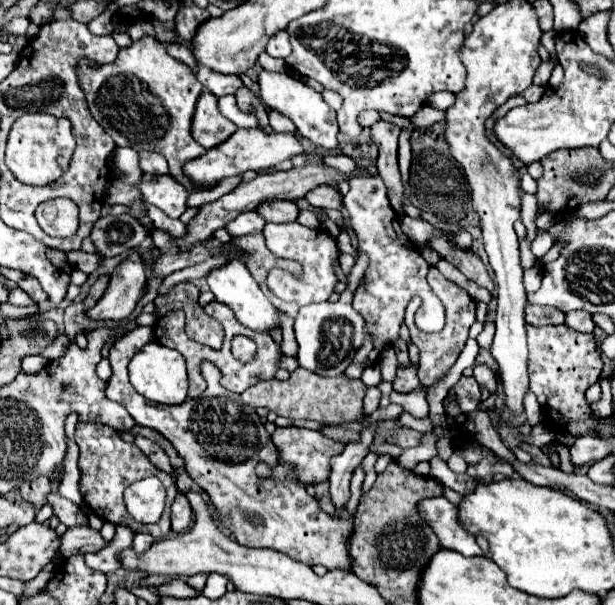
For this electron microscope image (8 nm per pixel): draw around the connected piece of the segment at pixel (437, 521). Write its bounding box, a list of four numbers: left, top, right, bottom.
[417,497,485,557]

